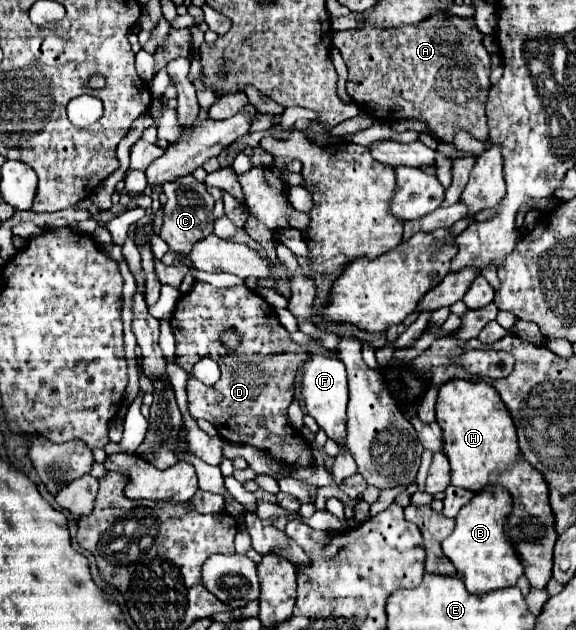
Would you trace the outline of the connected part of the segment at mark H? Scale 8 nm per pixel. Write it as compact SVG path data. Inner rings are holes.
M448 380L438 390L436 422L442 428L442 452L452 466L452 486L480 492L488 484L500 484L512 494L514 510L506 522L506 534L524 564L530 584L534 588L546 588L552 578L552 550L558 538L548 502L548 486L542 474L520 456L516 430L500 394L486 382ZM508 454L512 454L512 462Z

